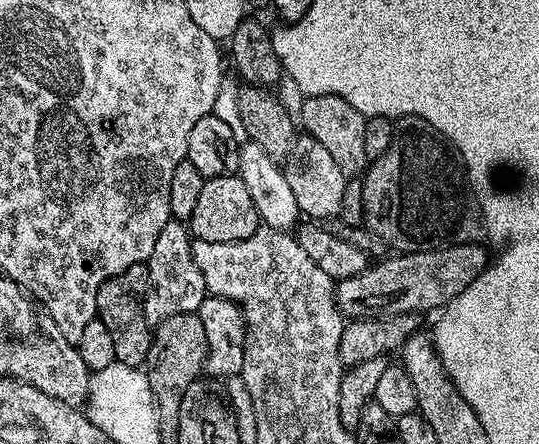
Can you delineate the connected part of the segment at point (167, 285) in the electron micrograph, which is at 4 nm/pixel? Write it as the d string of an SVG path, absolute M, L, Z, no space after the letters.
M170 219L162 231L158 231L158 240L154 242L154 251L150 251L148 260L148 290L144 306L146 307L146 323L153 327L170 319L170 315L194 313L199 310L204 298L209 296L206 279L194 263L192 254L193 238L185 222Z

